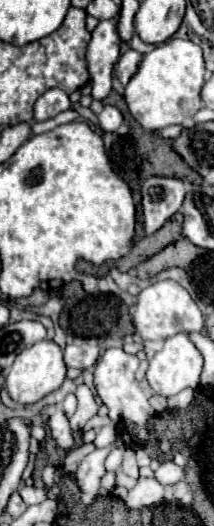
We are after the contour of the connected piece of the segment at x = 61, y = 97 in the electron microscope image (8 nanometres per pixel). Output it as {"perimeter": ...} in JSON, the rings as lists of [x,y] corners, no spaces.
{"perimeter":[[[50,88],[36,100],[34,120],[42,122],[42,120],[48,120],[48,118],[54,118],[54,116],[58,116],[60,112],[64,112],[68,108],[70,108],[68,94],[62,92],[60,88]]]}

